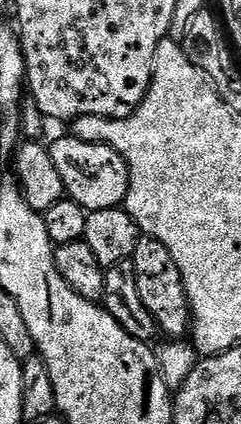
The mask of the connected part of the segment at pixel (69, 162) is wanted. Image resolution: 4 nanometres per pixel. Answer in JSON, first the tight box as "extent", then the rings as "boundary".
{"extent":[49,134,129,212],"boundary":[[[67,134],[49,144],[53,166],[61,174],[63,191],[86,212],[109,210],[120,207],[126,201],[129,190],[129,166],[117,150],[107,144],[94,144],[78,140],[74,134]]]}

